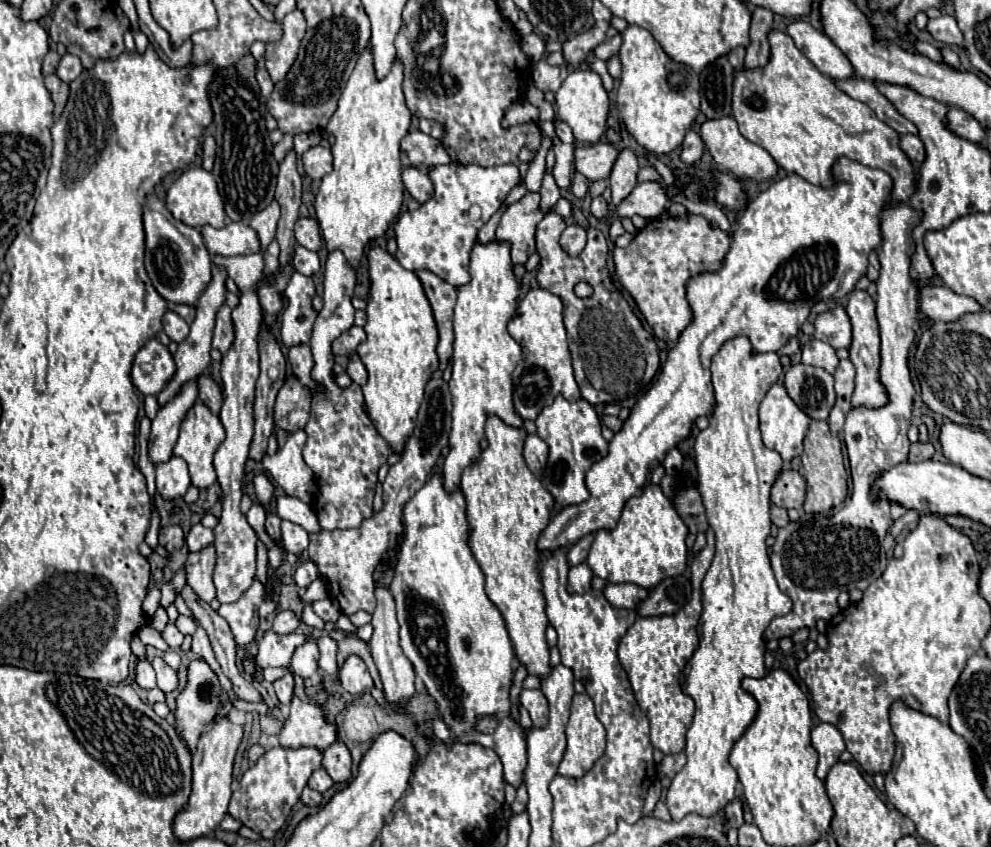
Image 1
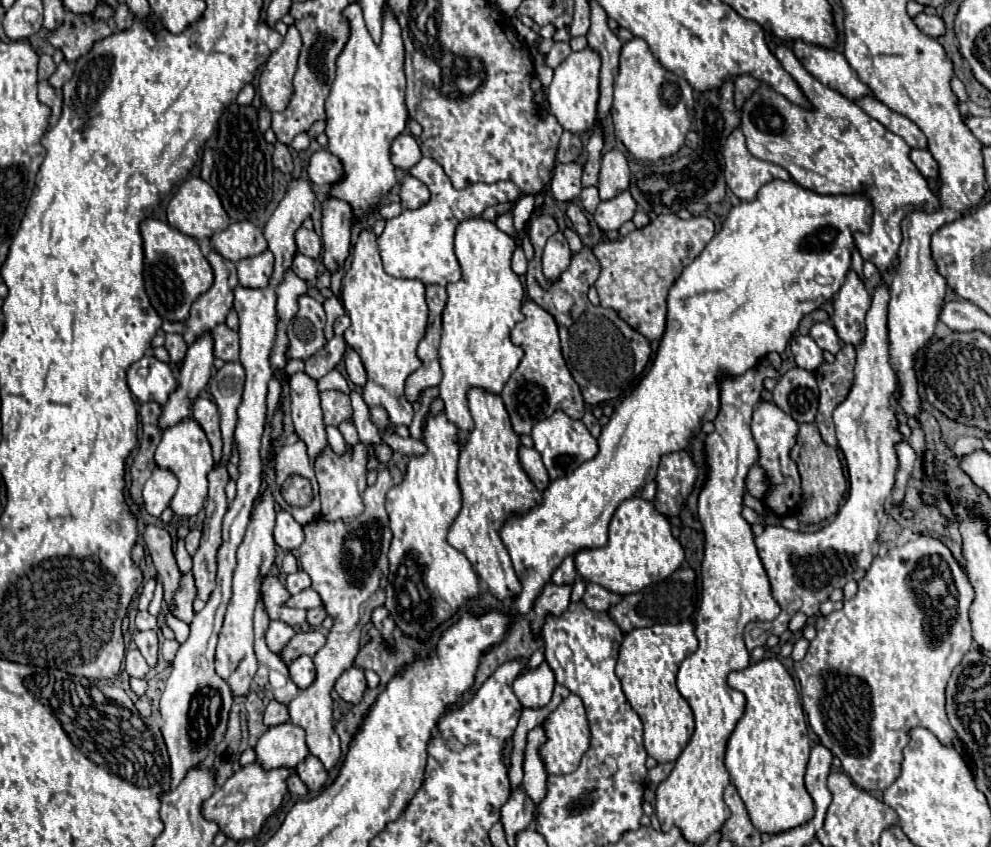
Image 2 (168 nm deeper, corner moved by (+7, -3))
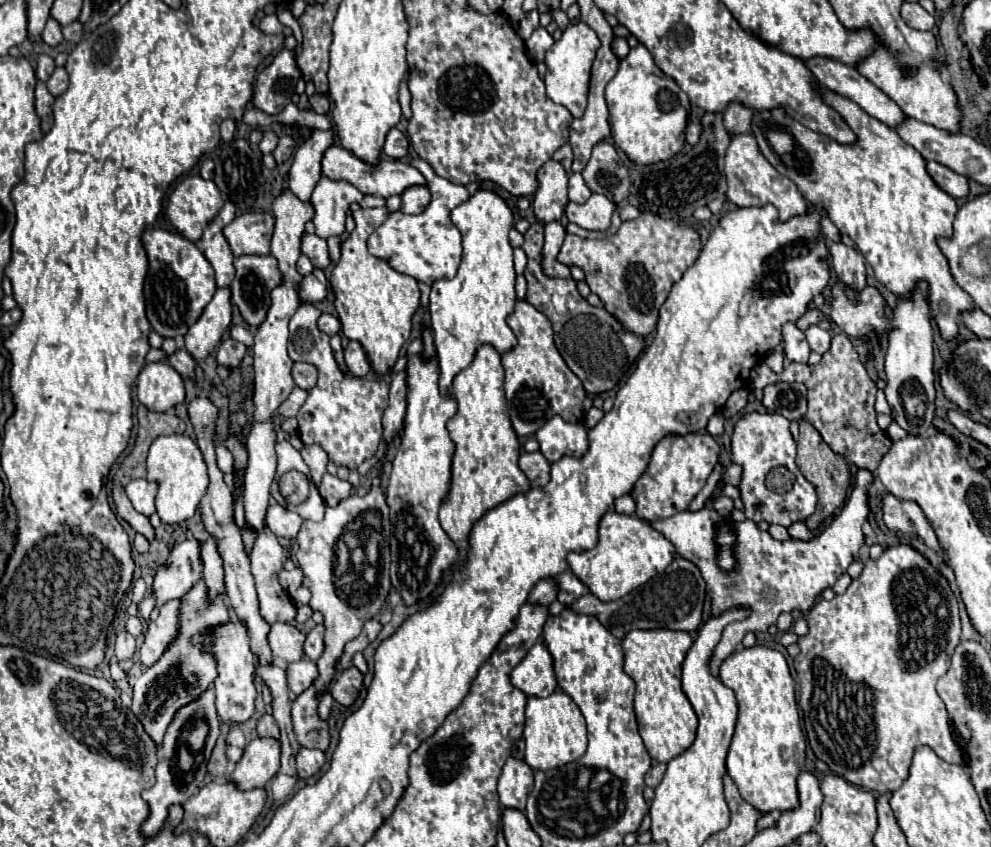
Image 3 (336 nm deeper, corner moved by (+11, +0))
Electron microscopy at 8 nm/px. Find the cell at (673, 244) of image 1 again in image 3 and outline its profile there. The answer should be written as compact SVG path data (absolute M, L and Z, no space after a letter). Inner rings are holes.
M641 213L641 217L623 221L621 227L605 239L583 239L567 235L559 251L559 261L567 267L579 267L591 291L599 295L603 307L635 335L655 331L659 309L665 303L673 283L695 263L701 251L699 235L691 227L681 227L671 219Z

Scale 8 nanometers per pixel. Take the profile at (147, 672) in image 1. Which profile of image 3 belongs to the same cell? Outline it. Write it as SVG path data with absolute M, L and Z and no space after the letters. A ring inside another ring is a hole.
M119 631L115 639L115 657L121 661L131 657L133 653L135 653L135 637L127 631Z

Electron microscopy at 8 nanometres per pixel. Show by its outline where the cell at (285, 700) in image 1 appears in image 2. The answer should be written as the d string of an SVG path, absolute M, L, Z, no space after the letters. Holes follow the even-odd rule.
M273 698L273 700L267 704L267 710L265 710L265 718L263 718L263 722L265 722L267 726L277 726L277 724L283 724L283 722L287 722L287 720L289 720L287 706Z

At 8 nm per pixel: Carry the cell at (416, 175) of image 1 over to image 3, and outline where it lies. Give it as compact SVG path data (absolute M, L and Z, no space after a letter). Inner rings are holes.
M409 187L409 191L403 191L401 199L403 199L403 203L401 203L403 213L419 215L429 205L431 193L427 187Z

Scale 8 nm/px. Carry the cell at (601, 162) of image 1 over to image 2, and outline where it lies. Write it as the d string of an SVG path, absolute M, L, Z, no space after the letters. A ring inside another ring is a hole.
M579 162L559 164L555 168L555 176L553 176L553 182L551 182L553 196L561 202L569 202L573 198L579 198L581 176L583 176L583 164L579 164Z

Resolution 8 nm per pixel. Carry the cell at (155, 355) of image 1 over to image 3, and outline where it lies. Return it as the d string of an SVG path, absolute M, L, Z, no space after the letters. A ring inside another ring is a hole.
M147 363L137 377L139 401L155 413L165 413L185 401L183 379L169 363Z

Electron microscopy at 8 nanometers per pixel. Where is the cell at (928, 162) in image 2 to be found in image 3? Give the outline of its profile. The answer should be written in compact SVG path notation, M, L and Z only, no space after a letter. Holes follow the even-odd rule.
M933 161L927 163L927 171L933 177L933 181L943 191L947 191L951 197L963 199L963 197L969 195L969 183L967 183L967 177L965 175L959 175L959 173L951 171L949 167L945 167L941 163L933 163Z

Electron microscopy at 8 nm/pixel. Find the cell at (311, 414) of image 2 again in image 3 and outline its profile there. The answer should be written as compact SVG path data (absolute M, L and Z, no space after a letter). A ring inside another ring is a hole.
M303 447L303 449L301 449L301 457L303 457L303 461L307 463L307 467L309 467L309 471L311 471L313 483L319 487L325 471L327 471L325 451L321 451L321 447Z

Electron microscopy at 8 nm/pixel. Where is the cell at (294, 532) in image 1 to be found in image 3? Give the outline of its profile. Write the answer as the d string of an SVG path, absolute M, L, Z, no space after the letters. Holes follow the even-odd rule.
M275 501L267 509L267 519L265 521L267 521L267 527L277 537L283 537L283 539L293 539L297 535L299 527L301 527L301 523L303 523L303 519L295 511L291 511L291 509L275 503Z

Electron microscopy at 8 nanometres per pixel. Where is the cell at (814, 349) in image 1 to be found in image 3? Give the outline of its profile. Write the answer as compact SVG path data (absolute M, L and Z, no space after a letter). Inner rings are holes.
M795 323L783 325L783 343L785 343L785 355L789 361L795 363L807 363L809 359L809 343L805 339L805 333L795 327Z

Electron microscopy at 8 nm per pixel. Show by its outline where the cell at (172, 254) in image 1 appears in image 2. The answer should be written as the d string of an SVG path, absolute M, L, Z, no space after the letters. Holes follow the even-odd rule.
M145 218L141 222L143 236L143 252L145 252L145 290L151 300L151 306L165 320L183 322L189 316L191 304L199 294L207 292L213 284L213 270L205 256L199 250L195 238L181 234L177 228L171 228L167 222Z

